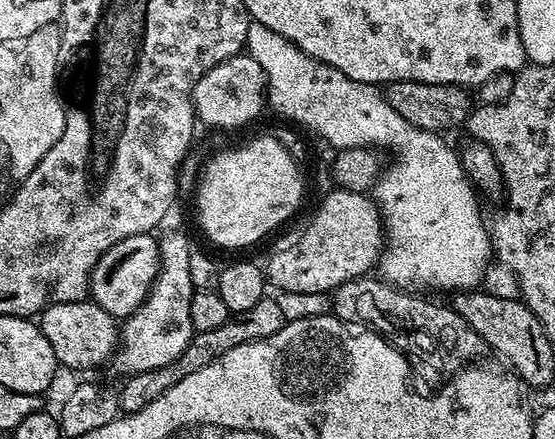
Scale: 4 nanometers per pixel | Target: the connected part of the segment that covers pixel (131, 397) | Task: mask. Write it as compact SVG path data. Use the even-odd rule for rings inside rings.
M267 295L260 299L260 303L248 307L248 311L240 311L231 315L220 327L203 333L195 332L188 347L184 347L184 351L175 361L164 367L156 367L152 371L129 374L123 380L126 382L118 389L119 410L123 414L144 411L144 407L148 403L152 403L152 399L160 399L160 395L164 395L164 391L168 391L168 387L180 383L180 379L194 374L195 371L200 371L200 367L208 367L208 363L220 359L228 351L232 351L232 347L240 347L244 343L253 341L266 341L268 335L276 335L276 331L280 331L280 327L284 327L286 322L284 311L280 311L280 303L273 296Z

